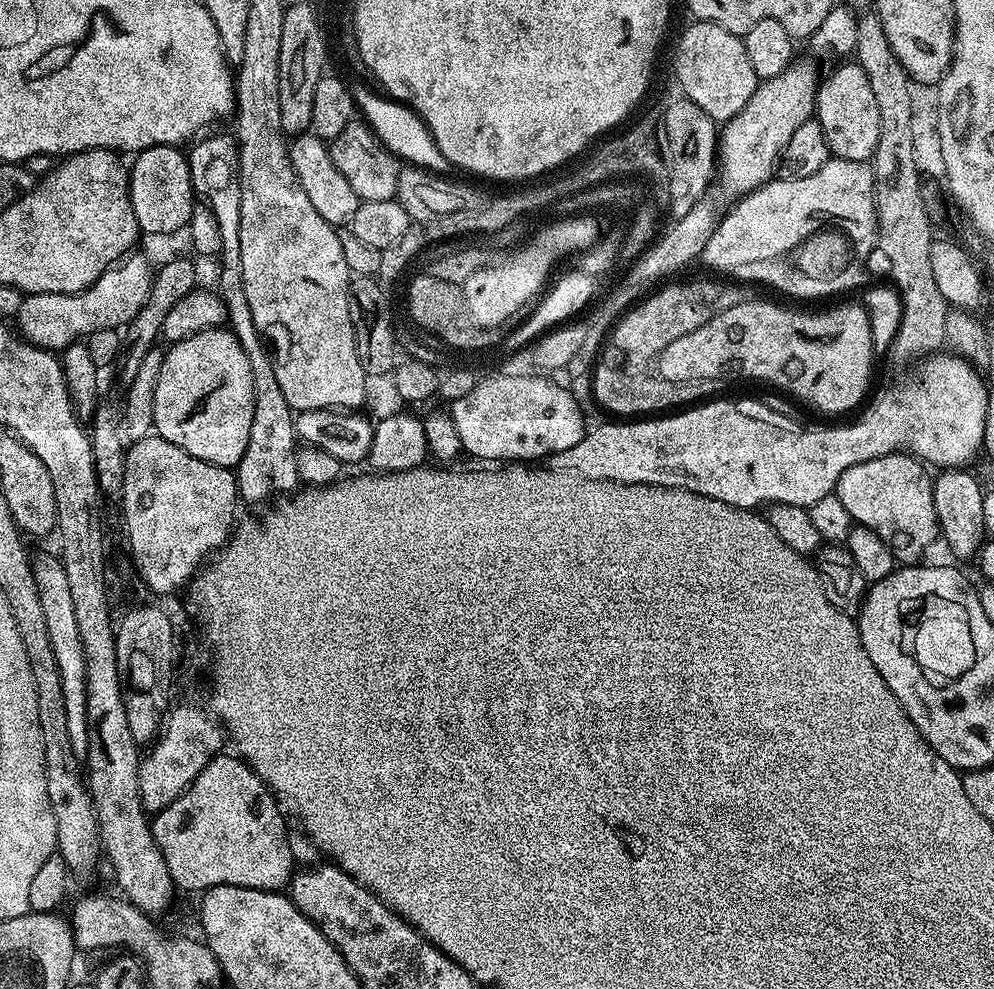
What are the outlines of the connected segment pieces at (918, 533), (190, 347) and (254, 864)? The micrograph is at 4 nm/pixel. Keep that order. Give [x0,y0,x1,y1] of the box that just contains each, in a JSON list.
[[834,452,938,566],[154,327,254,469],[150,755,294,894]]

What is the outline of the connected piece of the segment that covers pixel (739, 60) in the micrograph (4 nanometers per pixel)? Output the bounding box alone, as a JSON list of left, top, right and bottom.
[676,20,758,122]

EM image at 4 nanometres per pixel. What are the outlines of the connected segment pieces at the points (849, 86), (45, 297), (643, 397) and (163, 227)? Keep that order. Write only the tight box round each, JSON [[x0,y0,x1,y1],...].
[[814,62,878,162],[14,254,154,353],[591,284,722,418],[127,144,194,236]]

